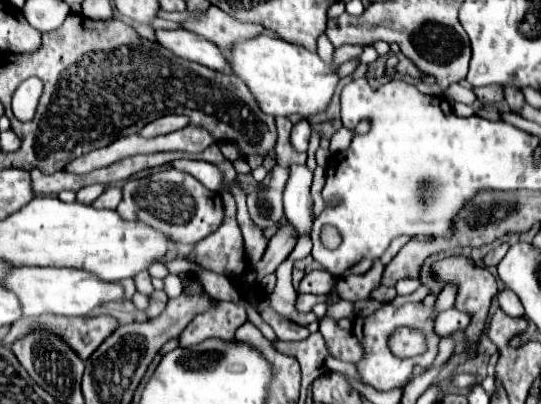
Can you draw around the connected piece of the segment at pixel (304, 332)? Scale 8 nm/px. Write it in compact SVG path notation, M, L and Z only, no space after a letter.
M268 308L268 310L262 314L262 318L264 318L264 322L268 322L268 324L274 328L274 332L276 332L276 336L278 336L280 340L290 340L290 342L294 342L294 340L304 340L304 338L308 338L308 334L310 334L310 330L304 328L304 326L298 326L298 324L280 320L280 318L272 312L272 308Z

